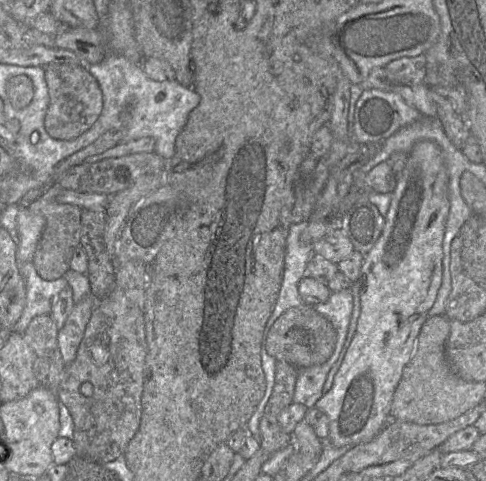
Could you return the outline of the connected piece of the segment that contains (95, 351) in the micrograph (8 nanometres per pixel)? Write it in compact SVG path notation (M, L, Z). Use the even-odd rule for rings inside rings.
M138 260L115 261L115 283L111 293L96 300L76 357L65 367L57 397L69 410L73 420L72 442L77 456L96 463L106 463L122 456L136 434L142 413L141 397L147 343L144 324L144 299L148 267Z

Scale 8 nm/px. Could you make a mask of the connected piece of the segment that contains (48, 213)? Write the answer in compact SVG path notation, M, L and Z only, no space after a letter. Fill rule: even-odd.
M53 181L38 198L27 205L31 212L45 218L45 227L32 261L39 276L47 281L64 276L69 270L75 248L80 246L82 208L74 204L59 203L56 196L60 190L61 186Z

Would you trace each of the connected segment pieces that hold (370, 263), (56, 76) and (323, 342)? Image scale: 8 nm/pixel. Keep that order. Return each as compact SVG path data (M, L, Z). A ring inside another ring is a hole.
M422 140L417 142L408 154L408 160L404 169L396 175L396 183L396 187L392 192L392 200L389 209L387 211L387 214L384 216L385 225L383 231L379 239L375 243L374 247L365 255L363 264L361 266L361 271L358 279L361 312L355 334L347 349L342 363L334 376L331 389L323 394L314 405L314 407L321 410L328 417L329 435L326 441L336 447L356 446L362 443L369 442L370 440L375 438L389 422L393 394L397 385L399 384L405 366L414 353L417 337L423 324L429 318L428 312L432 308L436 300L438 290L442 283L443 238L450 209L450 202L448 197L449 175L439 146L429 140Z
M51 63L44 67L44 71L50 98L45 129L55 139L74 139L88 130L102 111L103 96L98 82L86 64Z
M305 303L285 311L275 320L267 334L266 351L277 361L307 368L324 363L332 354L336 341L337 333L332 323L312 305Z

